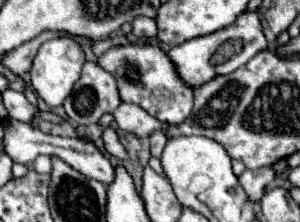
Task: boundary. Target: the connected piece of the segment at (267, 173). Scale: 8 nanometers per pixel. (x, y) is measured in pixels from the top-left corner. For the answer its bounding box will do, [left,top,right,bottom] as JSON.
[238,166,276,202]

